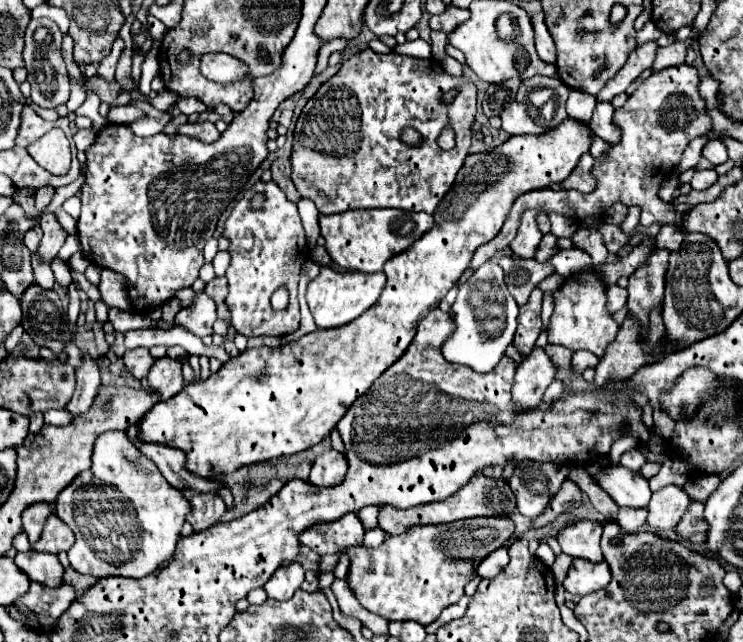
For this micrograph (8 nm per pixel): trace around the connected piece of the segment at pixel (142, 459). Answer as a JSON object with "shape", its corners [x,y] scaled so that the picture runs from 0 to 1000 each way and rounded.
{"shape":[[[144,673],[128,688],[128,754],[93,754],[77,776],[77,804],[98,826],[101,847],[90,860],[96,885],[106,894],[141,900],[141,897],[176,897],[192,900],[203,894],[236,860],[249,804],[257,798],[254,779],[227,757],[207,720],[192,709],[171,676]]]}

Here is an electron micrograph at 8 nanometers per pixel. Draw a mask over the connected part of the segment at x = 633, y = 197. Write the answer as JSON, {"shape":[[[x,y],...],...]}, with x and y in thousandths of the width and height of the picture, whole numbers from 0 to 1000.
{"shape":[[[917,100],[903,103],[890,112],[879,112],[871,125],[863,128],[863,134],[844,153],[838,168],[828,171],[825,190],[836,196],[836,221],[830,227],[822,227],[822,237],[814,252],[801,252],[798,274],[803,277],[803,293],[795,302],[782,302],[777,296],[752,296],[744,299],[742,293],[720,296],[701,302],[693,318],[688,321],[688,330],[682,333],[682,343],[666,368],[666,374],[650,380],[642,386],[634,417],[642,421],[650,408],[664,402],[666,396],[677,393],[688,377],[688,361],[696,358],[701,333],[709,324],[731,321],[736,330],[752,330],[758,336],[766,336],[771,343],[787,343],[787,340],[803,340],[812,343],[814,330],[828,318],[838,315],[841,321],[863,321],[863,349],[908,349],[911,330],[906,318],[898,318],[887,312],[884,296],[892,283],[892,271],[903,271],[903,265],[914,255],[917,240],[922,227],[957,202],[957,184],[952,181],[949,156],[938,143],[941,115],[935,103]]]}

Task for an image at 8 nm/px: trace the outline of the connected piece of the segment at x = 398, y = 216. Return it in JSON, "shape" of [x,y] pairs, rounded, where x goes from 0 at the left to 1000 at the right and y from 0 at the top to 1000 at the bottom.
{"shape":[[[532,324],[467,327],[445,336],[432,333],[429,352],[432,368],[437,371],[437,386],[451,411],[456,411],[462,421],[510,424],[524,402],[548,389],[583,352],[583,336],[575,330],[548,330]]]}

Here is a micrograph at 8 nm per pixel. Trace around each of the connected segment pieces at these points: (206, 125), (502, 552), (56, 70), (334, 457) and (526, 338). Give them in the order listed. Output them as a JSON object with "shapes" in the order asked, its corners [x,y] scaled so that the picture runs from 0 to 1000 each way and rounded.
{"shapes":[[[[262,190],[262,193],[246,193],[244,199],[240,199],[241,209],[252,209],[252,212],[257,212],[257,215],[265,215],[265,218],[271,218],[271,221],[289,221],[289,218],[295,218],[295,202],[289,199],[289,193],[287,190]]],[[[672,854],[666,860],[661,860],[642,885],[642,897],[658,903],[664,897],[669,897],[680,882],[685,879],[685,863],[682,863],[682,854]]],[[[50,28],[42,31],[34,50],[34,106],[39,112],[36,128],[42,131],[42,156],[44,162],[55,168],[77,168],[93,156],[93,121],[90,106],[82,87],[82,47],[79,40],[66,28]]],[[[440,701],[432,710],[427,710],[416,751],[427,754],[432,760],[445,760],[448,754],[459,754],[467,738],[467,717],[462,707],[451,701]]],[[[720,449],[712,461],[712,470],[699,480],[699,498],[696,498],[699,508],[693,517],[693,542],[704,558],[715,551],[720,530],[728,517],[728,467],[731,467],[731,455]]]]}

